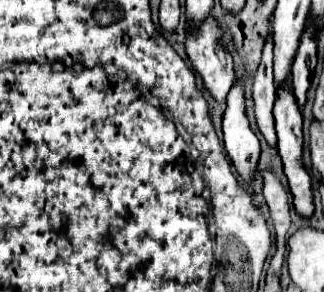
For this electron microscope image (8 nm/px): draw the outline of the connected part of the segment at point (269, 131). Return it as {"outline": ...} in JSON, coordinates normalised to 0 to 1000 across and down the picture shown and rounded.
{"outline":[[[833,58],[833,113],[827,134],[815,147],[809,168],[809,202],[802,202],[802,229],[790,243],[790,271],[784,271],[784,387],[796,408],[796,435],[815,462],[815,476],[833,497],[852,497],[852,449],[846,449],[846,401],[840,401],[840,360],[846,360],[846,332],[852,332],[852,298],[846,298],[846,257],[840,257],[840,65]]]}

